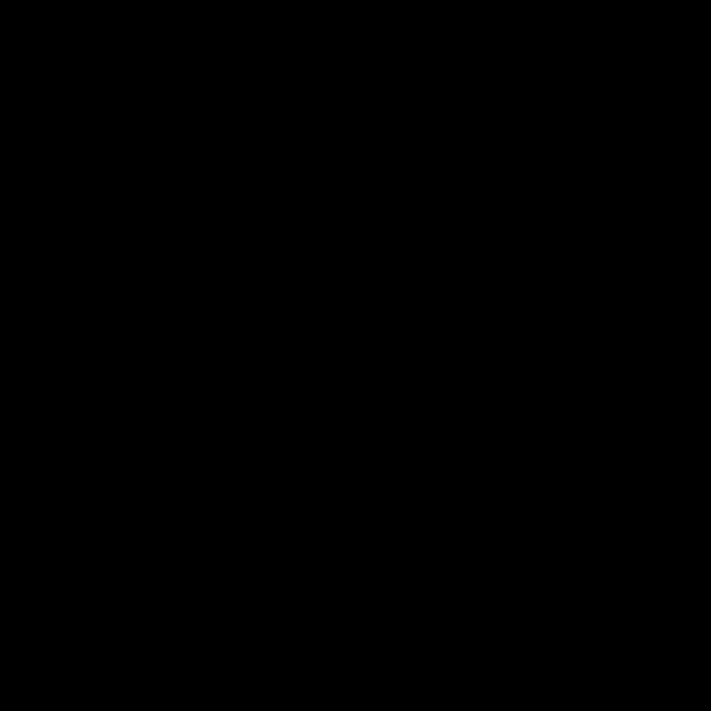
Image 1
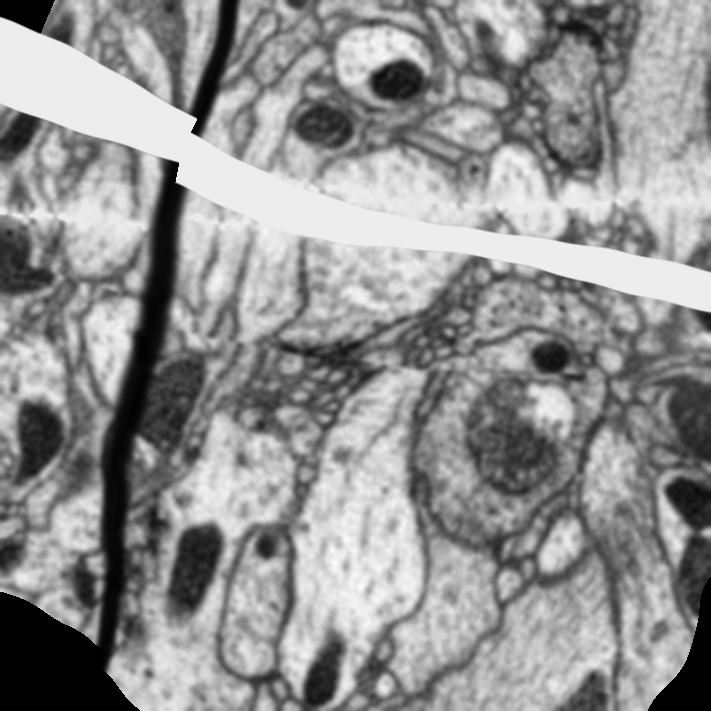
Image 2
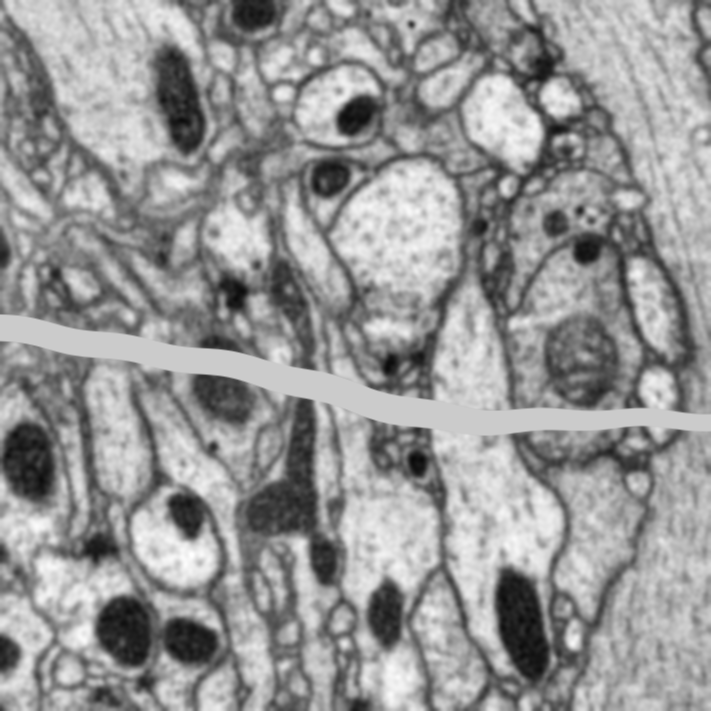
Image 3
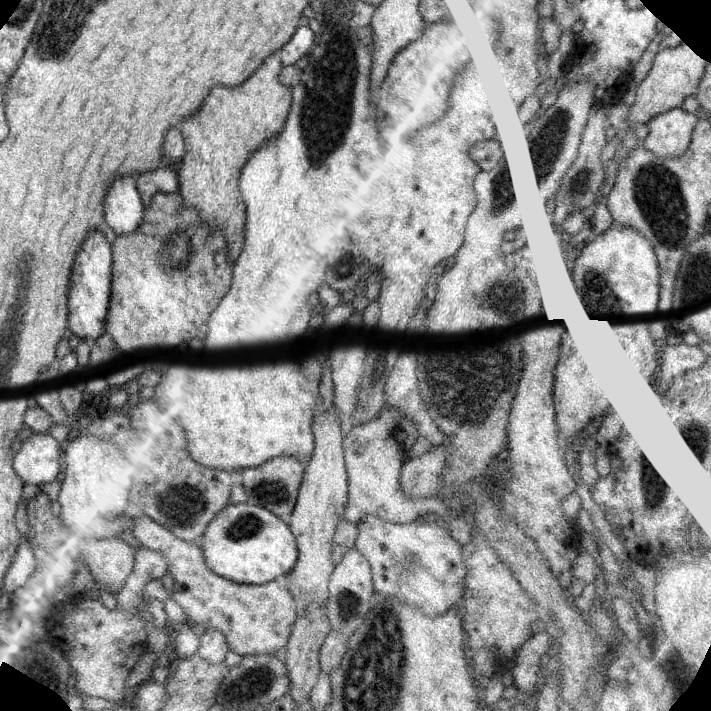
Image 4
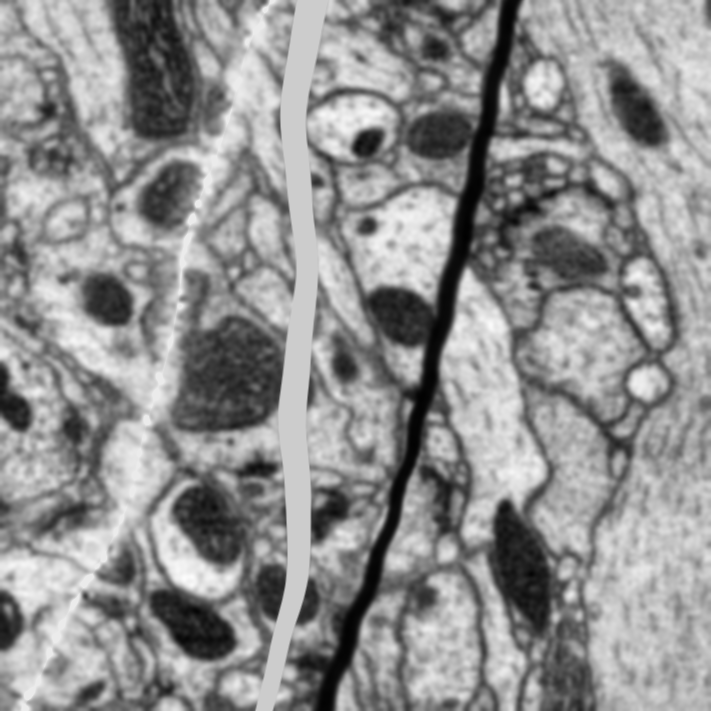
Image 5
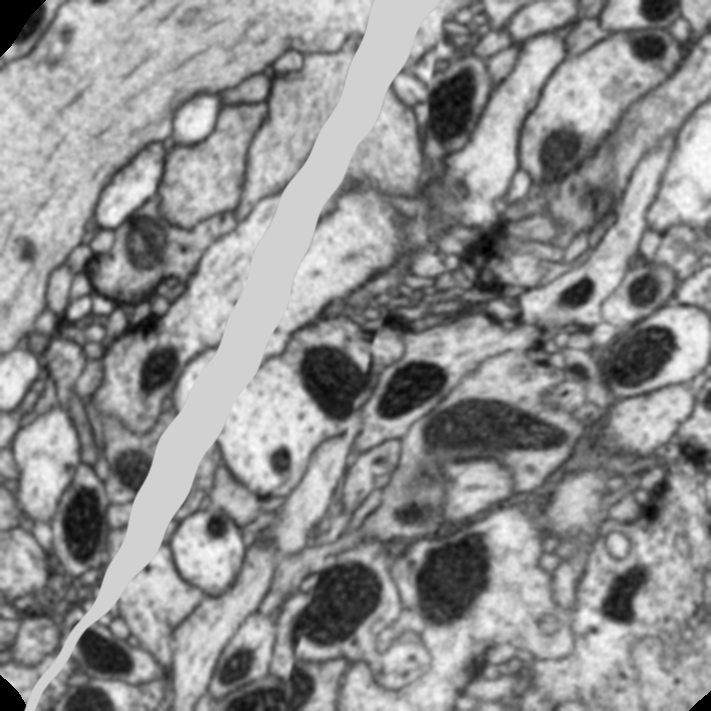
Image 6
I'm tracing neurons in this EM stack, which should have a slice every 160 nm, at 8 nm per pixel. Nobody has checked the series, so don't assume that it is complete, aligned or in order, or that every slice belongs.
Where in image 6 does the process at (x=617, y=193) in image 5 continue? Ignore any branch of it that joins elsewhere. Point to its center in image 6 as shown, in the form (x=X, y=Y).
(x=57, y=293)

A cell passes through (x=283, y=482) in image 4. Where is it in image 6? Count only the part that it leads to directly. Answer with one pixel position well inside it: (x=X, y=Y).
(x=226, y=489)

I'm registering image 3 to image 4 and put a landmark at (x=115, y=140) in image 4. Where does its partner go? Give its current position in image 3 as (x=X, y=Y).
(x=681, y=450)

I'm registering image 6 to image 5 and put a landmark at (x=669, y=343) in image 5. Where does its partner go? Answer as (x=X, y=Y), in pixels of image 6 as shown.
(x=152, y=128)

